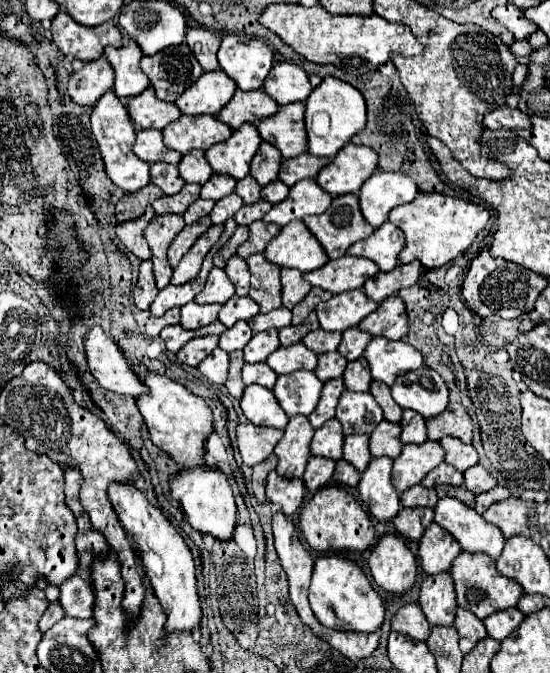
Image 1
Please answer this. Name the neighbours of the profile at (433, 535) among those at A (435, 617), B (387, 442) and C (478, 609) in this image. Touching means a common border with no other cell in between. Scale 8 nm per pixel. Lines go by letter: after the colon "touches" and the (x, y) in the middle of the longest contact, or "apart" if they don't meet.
A: touches (437, 573)
B: apart
C: touches (454, 559)

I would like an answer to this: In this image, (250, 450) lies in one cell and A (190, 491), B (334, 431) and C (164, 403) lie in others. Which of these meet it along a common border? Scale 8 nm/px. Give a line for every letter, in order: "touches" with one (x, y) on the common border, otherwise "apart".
A: apart
B: apart
C: apart

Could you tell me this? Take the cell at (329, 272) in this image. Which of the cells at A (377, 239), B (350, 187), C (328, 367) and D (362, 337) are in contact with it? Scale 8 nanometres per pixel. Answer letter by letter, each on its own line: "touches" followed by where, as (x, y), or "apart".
A: touches (364, 257)
B: apart
C: apart
D: apart

